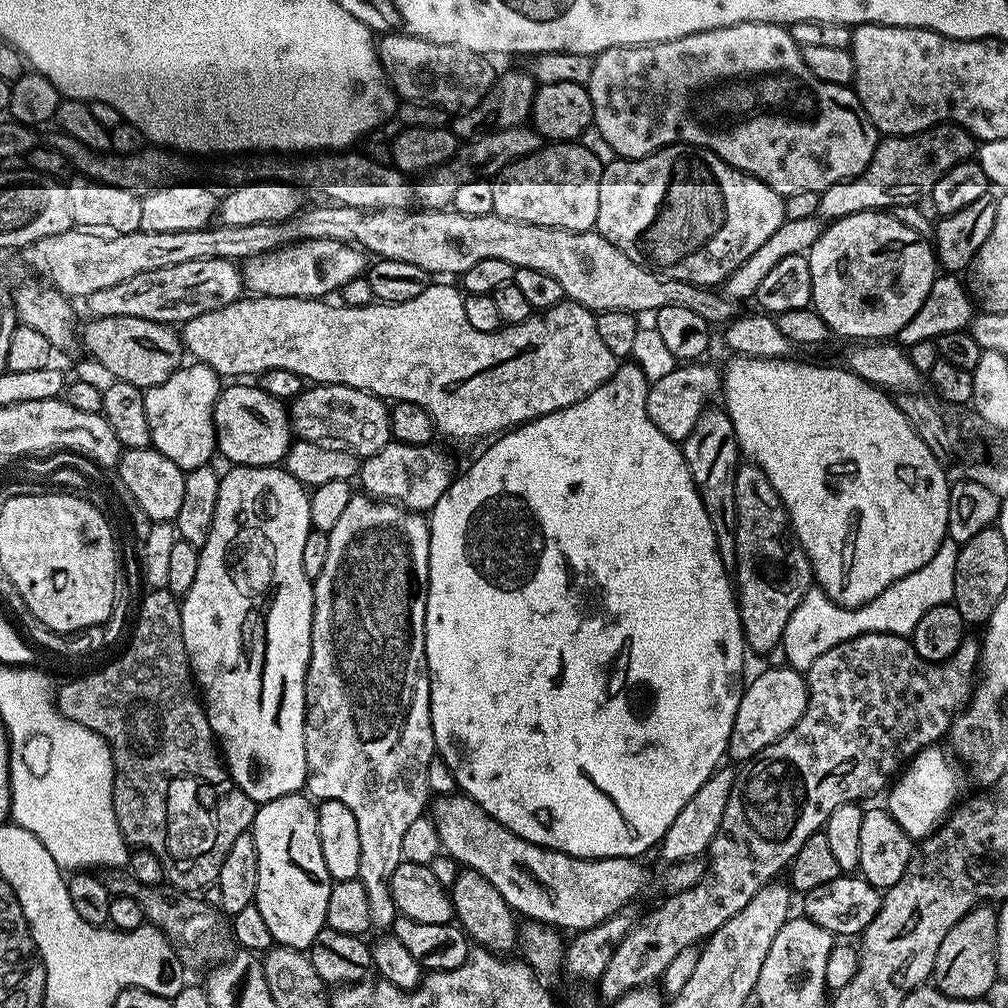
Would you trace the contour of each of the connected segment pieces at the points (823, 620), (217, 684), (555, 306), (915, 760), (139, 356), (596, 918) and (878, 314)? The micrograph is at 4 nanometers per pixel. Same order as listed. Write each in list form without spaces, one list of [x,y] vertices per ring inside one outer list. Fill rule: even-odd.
[[[949,538],[946,546],[942,546],[942,552],[938,554],[938,558],[934,558],[934,562],[930,566],[926,566],[926,570],[922,570],[917,577],[902,585],[892,596],[881,601],[879,605],[872,611],[868,612],[863,618],[837,618],[835,615],[829,614],[824,605],[822,605],[811,591],[797,591],[792,598],[790,606],[790,622],[786,622],[786,638],[782,649],[783,655],[788,655],[788,660],[794,667],[799,670],[807,670],[816,665],[823,656],[829,652],[835,652],[837,648],[845,644],[856,644],[858,640],[869,640],[875,636],[902,636],[905,638],[915,637],[918,626],[922,624],[922,618],[930,612],[936,610],[938,606],[952,603],[952,595],[954,594],[954,574],[958,572],[958,562],[960,561],[961,545],[956,545],[956,540]]]
[[[232,460],[228,465],[226,464],[215,473],[217,476],[214,476],[214,532],[210,534],[210,550],[206,550],[203,560],[200,561],[200,577],[196,594],[184,616],[186,650],[190,654],[190,670],[194,674],[196,688],[200,691],[204,713],[208,716],[212,735],[216,737],[222,749],[229,777],[248,797],[255,800],[257,805],[261,805],[283,796],[299,793],[308,779],[304,741],[303,678],[306,671],[304,639],[308,629],[310,585],[302,578],[302,542],[309,536],[306,530],[306,488],[295,475],[291,476],[288,468],[271,468],[265,464],[255,464],[245,460]]]
[[[440,284],[437,288],[432,286],[425,287],[418,298],[410,298],[410,302],[395,304],[393,308],[383,306],[365,306],[362,308],[334,308],[331,303],[321,302],[319,299],[308,299],[306,297],[270,297],[247,298],[248,300],[225,299],[218,310],[206,314],[206,318],[195,321],[196,344],[205,352],[207,359],[211,363],[225,369],[236,372],[249,372],[255,374],[267,368],[277,368],[292,372],[298,378],[304,376],[308,380],[317,380],[328,388],[365,388],[371,392],[381,393],[396,402],[415,402],[417,404],[428,404],[435,408],[441,417],[449,416],[452,420],[480,420],[485,416],[488,420],[496,420],[499,416],[520,416],[523,412],[532,412],[535,408],[548,410],[553,406],[564,406],[569,402],[579,401],[596,391],[612,373],[612,367],[616,365],[617,357],[607,345],[605,335],[601,332],[600,312],[585,302],[582,298],[571,294],[565,294],[554,298],[554,302],[541,304],[536,309],[534,318],[530,322],[522,322],[522,326],[505,326],[498,329],[494,334],[478,334],[466,323],[466,318],[462,318],[460,302],[461,293],[455,292],[452,288]]]
[[[940,746],[924,747],[907,761],[906,767],[899,773],[900,781],[887,789],[886,811],[914,842],[931,836],[957,803],[956,784],[952,781],[952,772],[947,768],[947,764],[948,756]]]
[[[118,317],[90,320],[84,330],[89,345],[100,352],[109,377],[141,390],[155,388],[181,367],[182,344],[175,332],[167,324]]]
[[[463,794],[436,796],[430,804],[430,819],[436,828],[441,849],[455,859],[458,865],[478,870],[478,874],[482,874],[482,878],[486,878],[486,882],[490,882],[490,886],[494,886],[494,890],[502,894],[513,913],[521,917],[528,916],[524,918],[558,930],[572,928],[573,933],[582,932],[585,928],[593,928],[601,921],[623,913],[624,907],[648,884],[648,872],[640,865],[639,859],[619,856],[605,860],[583,860],[553,848],[526,842],[526,838],[502,826],[502,822],[498,822],[486,809],[478,806],[478,802]]]
[[[892,218],[852,220],[828,238],[814,252],[814,292],[829,329],[860,338],[895,337],[930,299],[937,277],[931,243]]]

